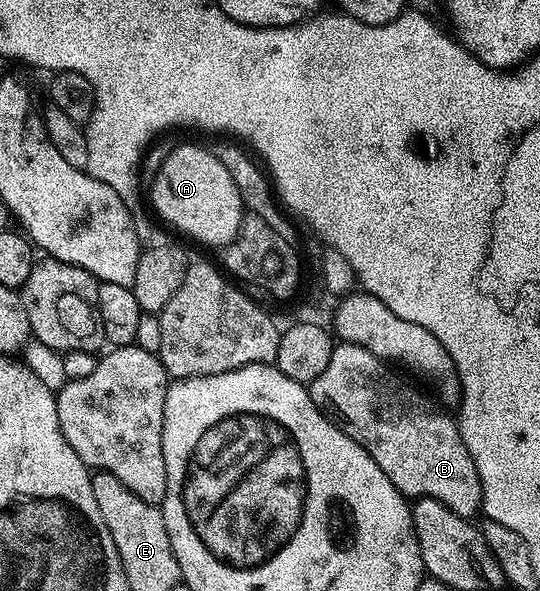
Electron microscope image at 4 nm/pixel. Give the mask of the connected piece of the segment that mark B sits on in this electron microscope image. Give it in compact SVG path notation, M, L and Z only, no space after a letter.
M340 343L333 348L330 363L322 375L307 386L307 391L329 421L334 421L343 433L350 435L350 439L357 441L368 452L378 467L382 467L386 479L398 487L402 496L409 499L433 497L438 499L438 503L450 507L454 515L475 518L474 515L482 509L482 479L478 479L478 467L474 466L466 443L462 443L457 418L453 414L451 417L447 408L441 407L435 400L432 402L414 386L407 385L395 371L366 347Z

